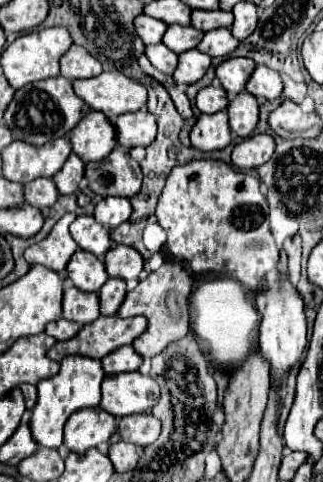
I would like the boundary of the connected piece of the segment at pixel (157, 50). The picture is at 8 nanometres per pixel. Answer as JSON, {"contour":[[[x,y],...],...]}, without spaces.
{"contour":[[[165,44],[147,46],[145,54],[147,54],[147,58],[151,60],[151,64],[153,64],[157,70],[161,70],[163,74],[167,74],[167,76],[171,76],[173,70],[177,68],[177,58],[179,58],[179,56],[173,54]]]}

